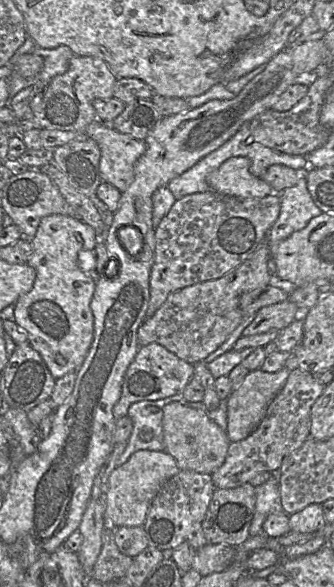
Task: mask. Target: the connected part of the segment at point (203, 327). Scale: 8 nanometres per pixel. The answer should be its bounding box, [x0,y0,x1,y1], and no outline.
[138,236,277,364]

